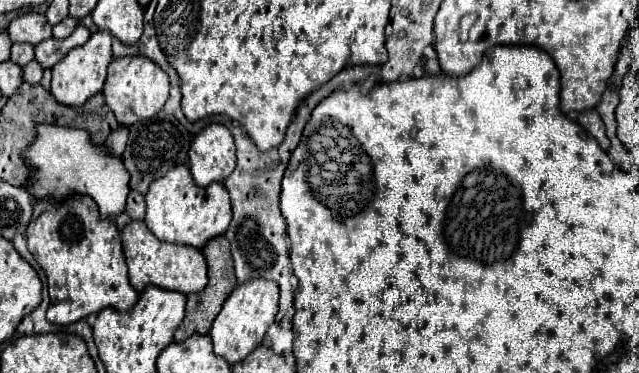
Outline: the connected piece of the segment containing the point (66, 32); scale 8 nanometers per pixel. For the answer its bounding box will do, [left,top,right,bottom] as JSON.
[52,18,80,38]

